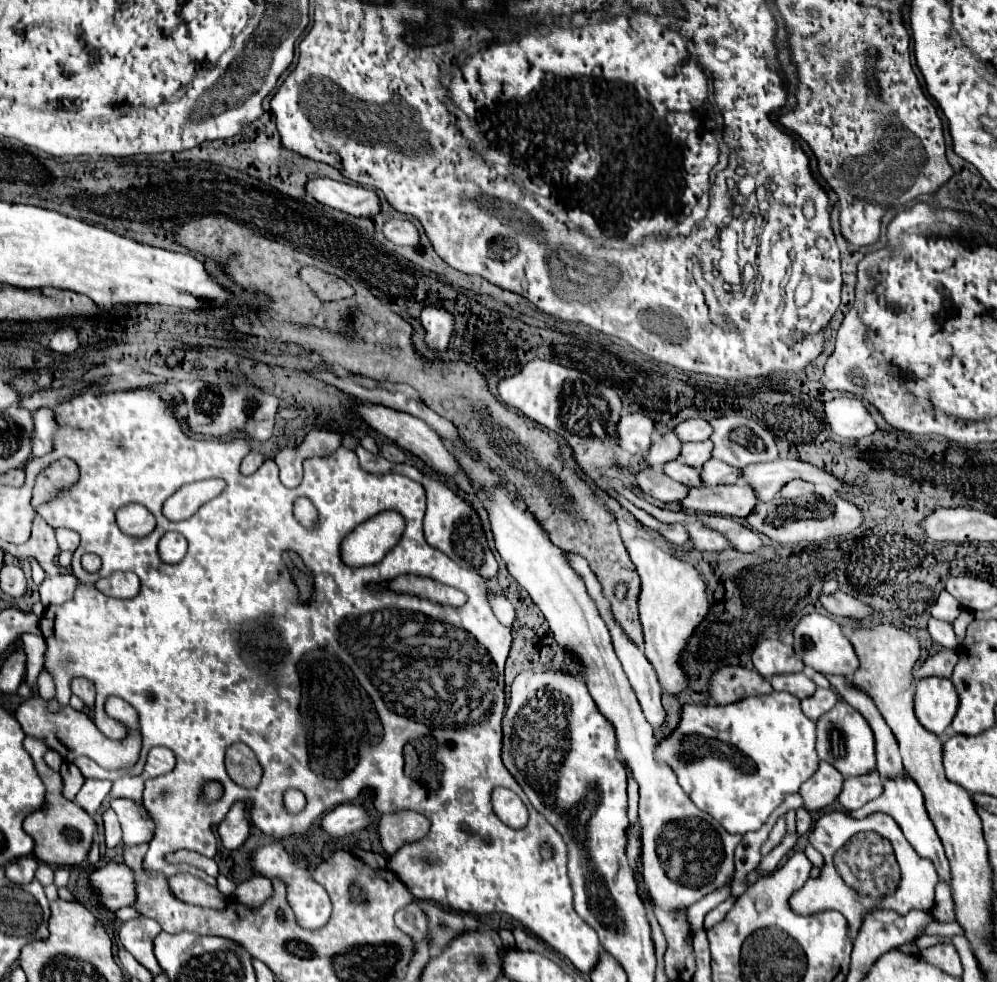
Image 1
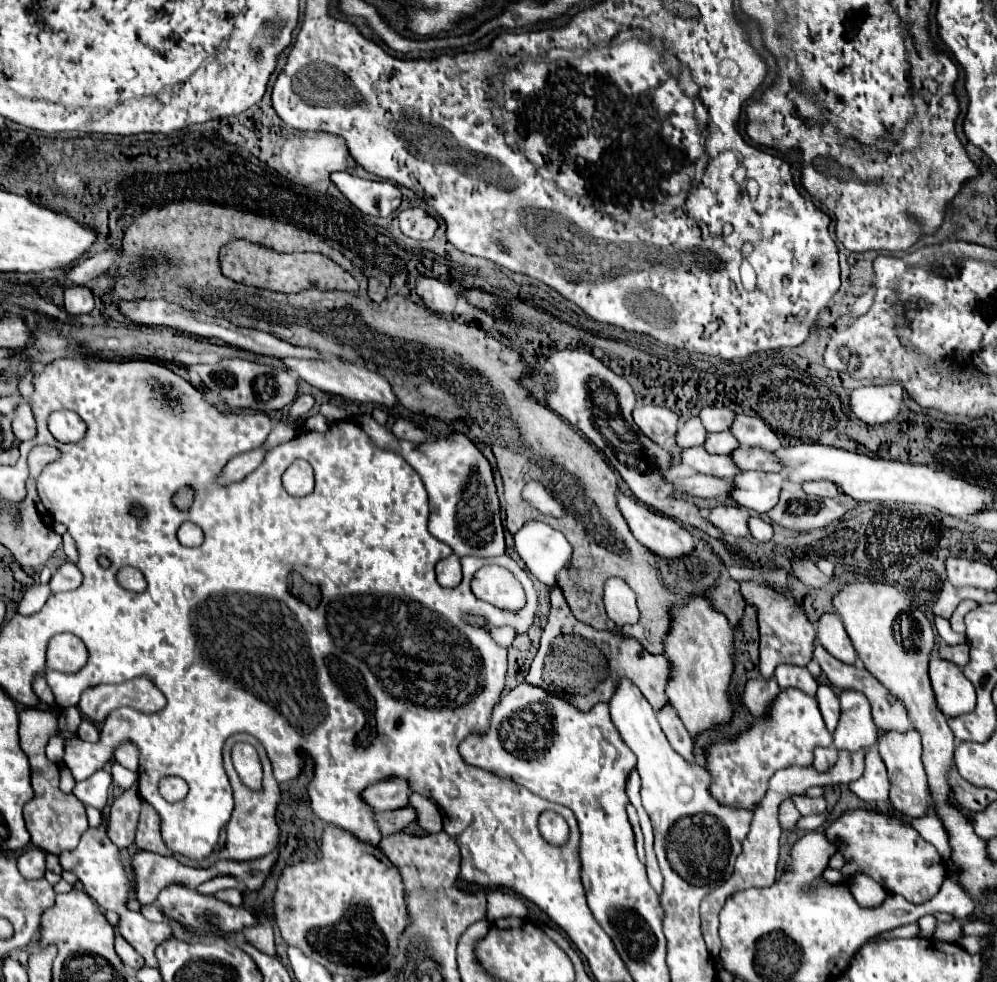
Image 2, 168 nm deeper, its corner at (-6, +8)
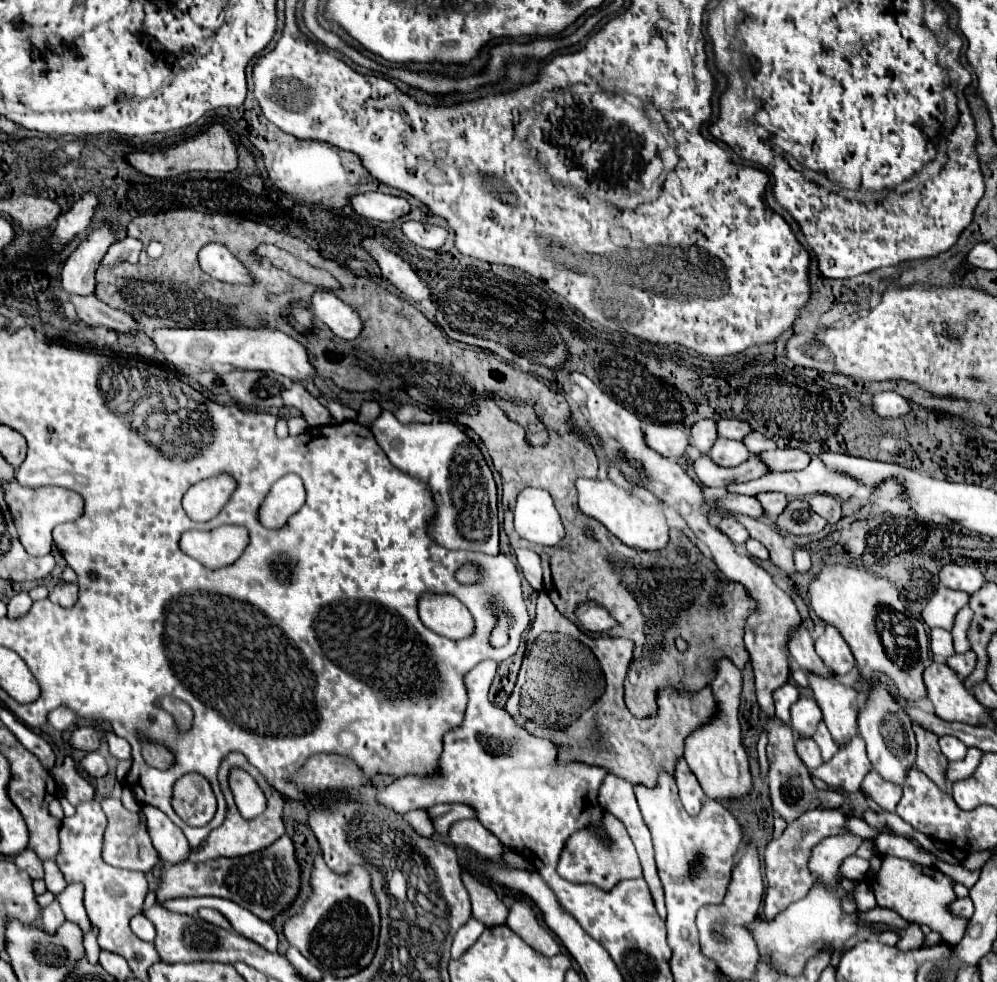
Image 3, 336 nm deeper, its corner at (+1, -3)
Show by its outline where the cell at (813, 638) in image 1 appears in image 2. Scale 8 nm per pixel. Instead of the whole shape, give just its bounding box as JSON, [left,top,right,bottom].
[818,613,856,663]

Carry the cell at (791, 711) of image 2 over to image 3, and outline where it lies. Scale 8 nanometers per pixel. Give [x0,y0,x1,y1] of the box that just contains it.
[791,698,821,738]

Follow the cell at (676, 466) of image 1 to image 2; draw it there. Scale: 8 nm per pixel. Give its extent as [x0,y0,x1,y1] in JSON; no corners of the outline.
[682,445,740,479]

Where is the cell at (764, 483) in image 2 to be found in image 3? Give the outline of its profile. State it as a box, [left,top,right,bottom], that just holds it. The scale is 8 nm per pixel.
[757,492,787,518]

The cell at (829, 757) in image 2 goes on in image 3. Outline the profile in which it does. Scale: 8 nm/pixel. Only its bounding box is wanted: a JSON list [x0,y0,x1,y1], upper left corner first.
[795,740,823,770]

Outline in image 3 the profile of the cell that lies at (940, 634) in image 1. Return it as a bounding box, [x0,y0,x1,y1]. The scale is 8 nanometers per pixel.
[931,630,955,658]

